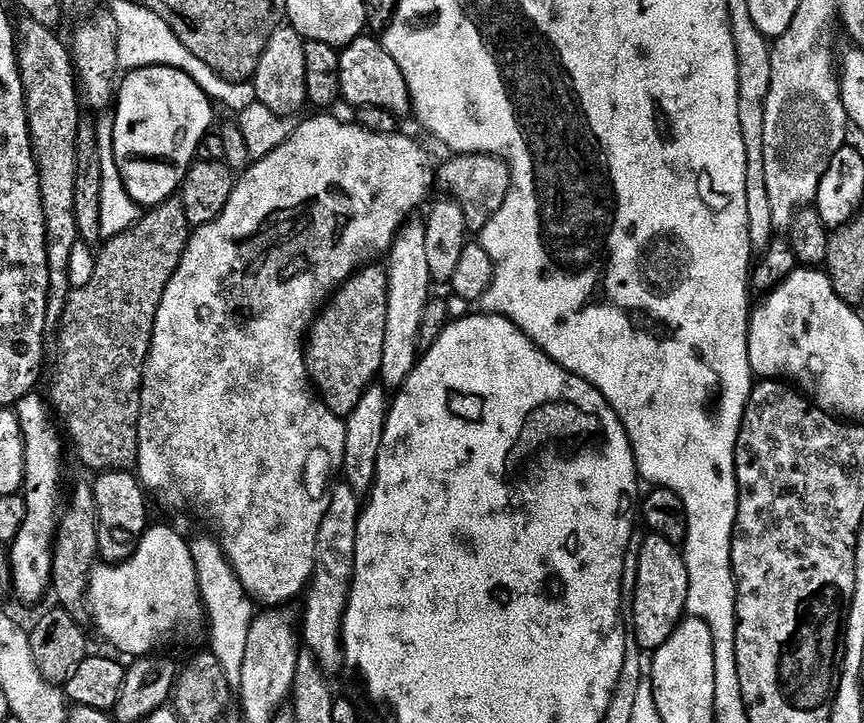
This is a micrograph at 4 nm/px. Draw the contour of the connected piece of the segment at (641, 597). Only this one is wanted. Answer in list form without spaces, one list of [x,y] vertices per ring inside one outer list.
[[[652,532],[644,540],[644,545],[640,548],[640,557],[636,560],[636,601],[632,604],[632,612],[636,615],[636,632],[634,628],[634,636],[640,639],[640,644],[644,648],[649,648],[649,650],[655,650],[661,648],[662,645],[670,638],[670,634],[674,634],[674,630],[679,626],[680,621],[685,619],[686,612],[684,612],[684,607],[690,604],[690,597],[688,594],[688,564],[684,560],[684,553],[682,551],[681,545],[679,543],[675,544],[668,536],[663,536],[660,532]]]

